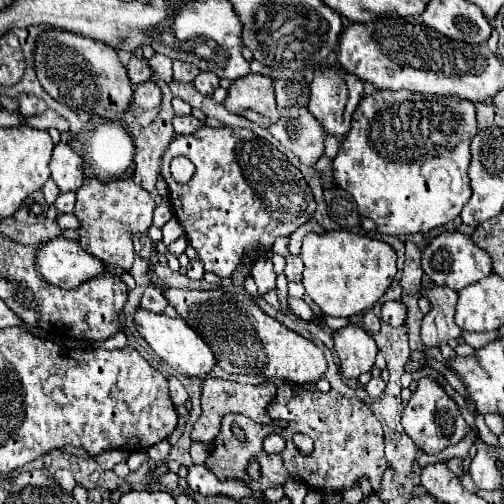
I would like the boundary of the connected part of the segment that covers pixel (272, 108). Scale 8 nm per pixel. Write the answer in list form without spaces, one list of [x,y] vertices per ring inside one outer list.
[[[248,74],[232,82],[224,106],[228,112],[244,116],[262,128],[270,128],[278,120],[272,80],[262,74]]]

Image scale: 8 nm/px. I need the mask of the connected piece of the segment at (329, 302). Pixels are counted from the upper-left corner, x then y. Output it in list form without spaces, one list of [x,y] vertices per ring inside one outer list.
[[[330,230],[324,234],[306,234],[302,242],[304,288],[322,314],[348,318],[370,310],[390,288],[396,276],[396,252],[390,244],[376,238],[352,234],[348,230]]]

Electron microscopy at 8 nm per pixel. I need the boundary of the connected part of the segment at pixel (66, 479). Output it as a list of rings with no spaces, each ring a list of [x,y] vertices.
[[[56,470],[54,478],[56,478],[56,484],[58,484],[64,492],[72,492],[72,488],[76,486],[74,476],[72,476],[72,472],[70,472],[70,470]]]

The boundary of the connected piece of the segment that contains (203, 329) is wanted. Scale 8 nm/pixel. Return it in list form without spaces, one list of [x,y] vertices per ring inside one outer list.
[[[166,288],[164,296],[176,308],[178,316],[182,316],[186,324],[210,346],[218,366],[230,374],[254,374],[306,384],[320,380],[326,372],[324,352],[312,340],[270,318],[242,292],[230,294],[222,290],[204,292]]]

